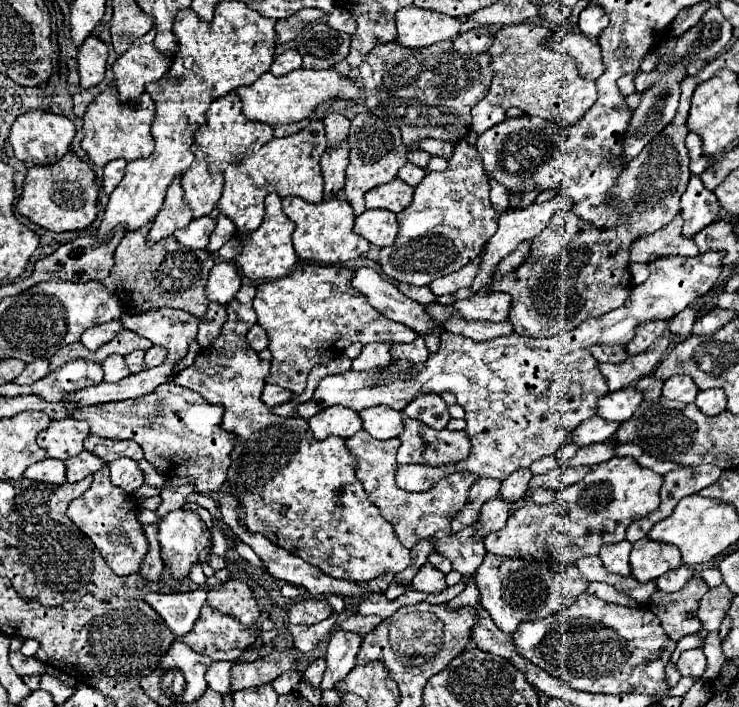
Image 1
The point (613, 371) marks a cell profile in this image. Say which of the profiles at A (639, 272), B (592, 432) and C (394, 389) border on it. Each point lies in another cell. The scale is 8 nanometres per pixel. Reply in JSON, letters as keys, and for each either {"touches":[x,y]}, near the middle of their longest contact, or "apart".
{"A":"apart","B":"apart","C":{"touches":[603,376]}}

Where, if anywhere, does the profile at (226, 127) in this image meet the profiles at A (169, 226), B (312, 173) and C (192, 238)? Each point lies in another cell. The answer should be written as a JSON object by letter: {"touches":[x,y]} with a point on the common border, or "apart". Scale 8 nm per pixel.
{"A":{"touches":[183,197]},"B":{"touches":[235,163]},"C":{"touches":[201,217]}}

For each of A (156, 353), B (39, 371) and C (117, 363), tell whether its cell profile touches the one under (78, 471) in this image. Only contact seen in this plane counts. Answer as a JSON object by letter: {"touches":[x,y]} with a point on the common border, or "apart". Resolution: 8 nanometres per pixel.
{"A":"apart","B":"apart","C":"apart"}

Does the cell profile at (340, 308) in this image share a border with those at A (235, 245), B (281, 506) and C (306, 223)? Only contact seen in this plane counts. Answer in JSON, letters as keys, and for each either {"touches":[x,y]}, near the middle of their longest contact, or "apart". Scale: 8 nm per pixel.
{"A":{"touches":[272,279]},"B":{"touches":[252,303]},"C":{"touches":[320,263]}}

